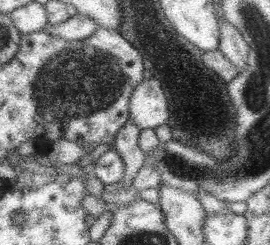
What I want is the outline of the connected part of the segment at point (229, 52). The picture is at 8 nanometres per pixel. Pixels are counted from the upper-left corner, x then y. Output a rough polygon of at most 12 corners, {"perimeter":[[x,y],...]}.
{"perimeter":[[220,17],[219,51],[246,71],[249,46],[241,32]]}

